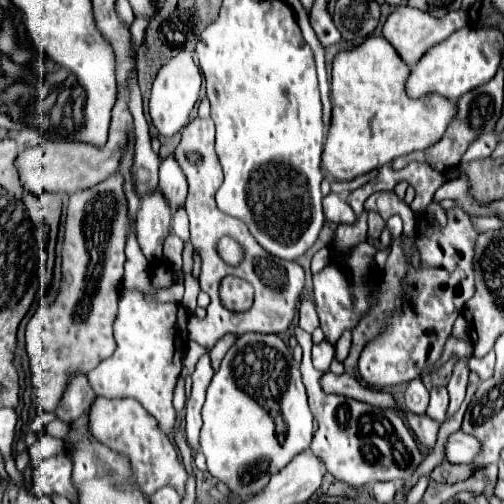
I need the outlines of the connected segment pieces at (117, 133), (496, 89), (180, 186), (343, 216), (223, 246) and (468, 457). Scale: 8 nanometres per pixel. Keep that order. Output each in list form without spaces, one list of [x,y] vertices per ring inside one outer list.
[[[125,88],[117,90],[117,102],[113,108],[113,120],[109,128],[109,140],[105,146],[93,146],[83,142],[51,142],[45,140],[35,148],[25,148],[17,160],[17,170],[21,176],[21,182],[25,182],[25,188],[29,188],[35,194],[47,194],[47,192],[67,192],[73,194],[77,190],[91,188],[105,178],[109,178],[113,172],[119,170],[123,150],[129,144],[131,130],[133,130],[133,116],[127,108],[127,96]]]
[[[499,70],[497,76],[493,80],[489,80],[489,84],[483,84],[481,88],[475,88],[473,92],[467,92],[465,96],[461,96],[457,100],[457,106],[459,106],[459,110],[457,110],[453,124],[449,124],[445,136],[437,144],[433,144],[433,148],[413,152],[409,156],[401,156],[391,162],[391,168],[403,170],[409,162],[429,164],[437,172],[447,172],[449,168],[455,168],[473,140],[477,140],[481,134],[489,134],[495,130],[495,124],[497,124],[497,120],[501,116],[501,108],[503,108],[503,70]]]
[[[173,156],[165,158],[159,166],[159,190],[167,198],[171,212],[179,210],[187,198],[187,180]]]
[[[333,192],[323,198],[323,212],[325,212],[325,218],[335,224],[355,224],[357,222],[357,214],[353,212],[353,208],[349,208],[345,198]]]
[[[221,238],[221,242],[219,242],[219,246],[217,246],[217,248],[219,248],[219,254],[227,260],[227,264],[237,266],[239,262],[241,262],[243,252],[241,252],[241,246],[239,246],[235,240]]]
[[[455,432],[449,436],[447,442],[447,460],[453,464],[471,464],[481,452],[481,444],[475,440],[475,436],[465,432]]]

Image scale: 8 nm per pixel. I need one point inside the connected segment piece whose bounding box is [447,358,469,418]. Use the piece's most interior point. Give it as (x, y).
(458, 383)

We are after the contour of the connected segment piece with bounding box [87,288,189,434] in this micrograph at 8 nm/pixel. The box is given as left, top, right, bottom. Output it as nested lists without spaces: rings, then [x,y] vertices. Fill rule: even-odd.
[[[123,288],[121,300],[119,300],[119,314],[115,320],[117,350],[113,352],[111,358],[103,360],[95,370],[91,370],[87,374],[93,392],[97,396],[105,396],[105,398],[131,396],[131,398],[139,400],[145,406],[145,410],[157,418],[161,430],[165,434],[169,434],[175,424],[175,410],[173,410],[171,400],[173,400],[175,382],[181,374],[181,360],[183,360],[183,352],[185,352],[185,340],[181,336],[181,330],[185,330],[187,318],[189,318],[187,310],[179,304],[149,304],[141,296],[141,292],[131,292],[131,290]]]

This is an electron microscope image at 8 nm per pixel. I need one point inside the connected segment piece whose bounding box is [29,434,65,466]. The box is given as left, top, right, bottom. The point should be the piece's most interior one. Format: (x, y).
(46, 446)

